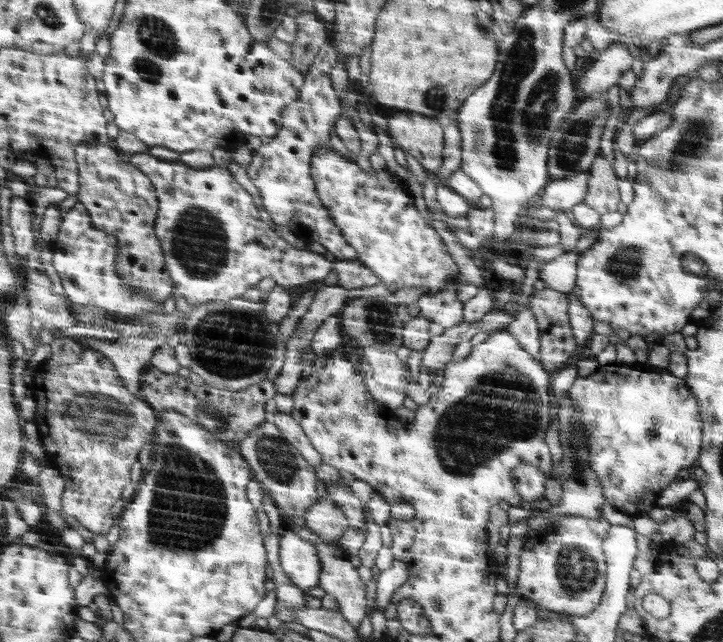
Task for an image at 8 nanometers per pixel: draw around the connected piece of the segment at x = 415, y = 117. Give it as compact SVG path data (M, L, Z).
M411 112L387 115L386 118L387 133L394 145L433 175L442 164L440 158L444 148L443 128L438 121Z

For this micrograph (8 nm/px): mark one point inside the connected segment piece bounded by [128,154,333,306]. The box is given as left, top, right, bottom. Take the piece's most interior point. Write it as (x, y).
(217, 247)

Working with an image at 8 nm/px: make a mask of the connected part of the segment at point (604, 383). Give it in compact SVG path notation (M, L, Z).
M618 362L607 365L598 364L595 372L585 377L578 375L575 378L574 384L568 390L568 397L578 405L578 412L582 417L582 427L584 427L584 433L588 437L587 444L590 445L590 469L594 471L594 475L599 480L604 500L623 513L631 515L645 512L648 514L648 510L652 510L654 506L657 506L654 496L671 486L672 480L677 478L676 474L682 468L687 469L700 456L700 440L702 440L700 404L696 401L696 394L692 393L692 389L688 389L688 382L684 382L684 379L674 378L674 375L668 374L668 370L660 369L658 372L656 370L646 372L646 370L638 370L638 365L620 365Z

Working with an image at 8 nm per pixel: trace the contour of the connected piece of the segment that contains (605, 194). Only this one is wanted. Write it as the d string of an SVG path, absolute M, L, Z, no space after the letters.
M601 149L597 150L594 162L588 170L587 183L584 203L601 215L617 210L621 201L617 188L617 176Z

